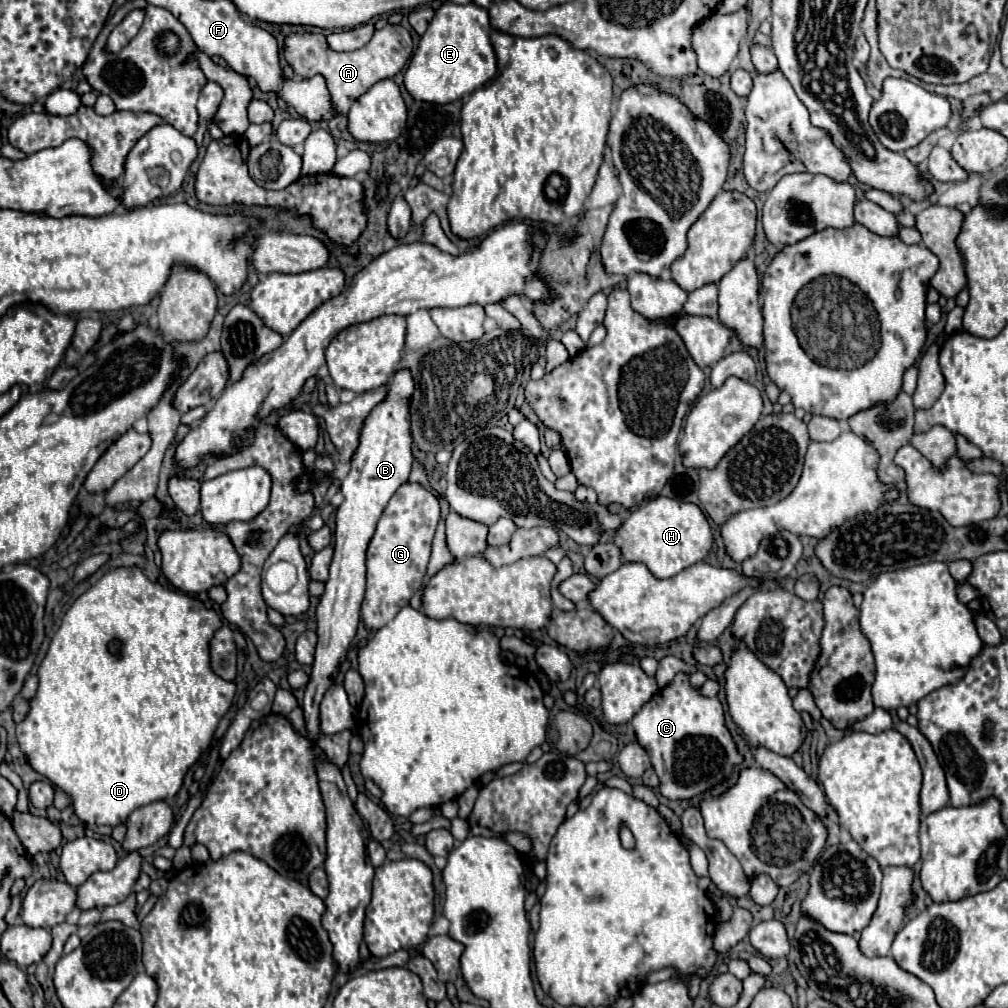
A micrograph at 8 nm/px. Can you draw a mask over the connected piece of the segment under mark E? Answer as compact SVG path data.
M443 3L421 37L413 59L409 61L403 81L405 89L415 101L451 103L483 87L497 71L497 59L489 35L489 15L483 7L475 3Z

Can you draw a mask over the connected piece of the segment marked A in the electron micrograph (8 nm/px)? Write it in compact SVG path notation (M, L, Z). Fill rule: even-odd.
M385 25L383 29L375 31L373 39L365 47L349 53L337 53L329 49L323 33L291 33L285 37L283 45L285 61L293 67L297 77L301 79L309 79L313 75L325 77L333 111L343 117L349 113L351 103L359 95L363 95L369 87L373 87L377 81L395 77L409 61L411 51L413 51L413 41L403 25Z

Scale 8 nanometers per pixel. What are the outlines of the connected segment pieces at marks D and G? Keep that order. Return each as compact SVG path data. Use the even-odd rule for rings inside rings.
M119 567L119 569L109 571L91 589L87 589L65 613L63 623L61 623L59 631L55 633L55 637L49 645L49 651L39 667L39 689L37 689L37 695L31 699L31 711L17 725L17 739L19 739L21 751L29 757L29 765L39 775L47 777L55 787L63 789L71 797L73 811L81 821L85 821L87 825L115 827L119 823L125 823L127 817L131 815L131 811L135 811L137 807L143 807L143 805L155 803L155 801L165 801L179 793L189 767L211 747L215 729L217 729L221 717L231 707L233 697L235 697L235 683L225 681L211 671L209 641L219 627L221 627L221 619L215 611L205 609L201 601L197 601L185 593L165 589L159 583L151 583L143 575L143 571L137 567L129 567L129 569ZM111 635L119 635L119 639L123 639L123 655L119 655L119 659L111 659L111 651L107 651L107 639L111 639Z
M403 483L391 503L385 507L375 535L367 549L367 593L361 605L361 617L365 629L377 631L389 623L411 597L423 585L425 569L429 563L431 541L439 521L439 501L437 497L417 483Z

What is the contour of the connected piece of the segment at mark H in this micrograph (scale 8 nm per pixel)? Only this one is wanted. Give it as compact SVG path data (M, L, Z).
M661 495L639 505L615 535L615 545L623 551L623 559L647 565L657 579L669 579L685 567L703 561L709 555L713 541L709 521L695 503Z

